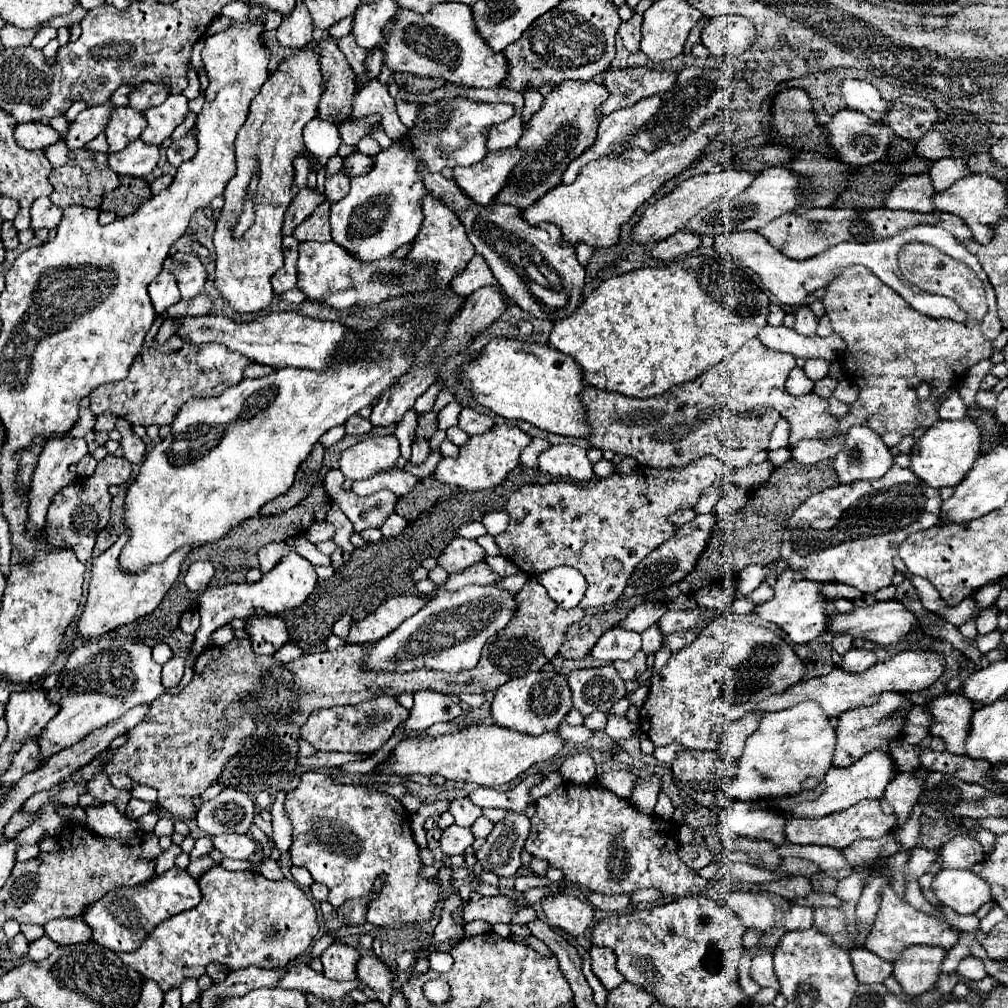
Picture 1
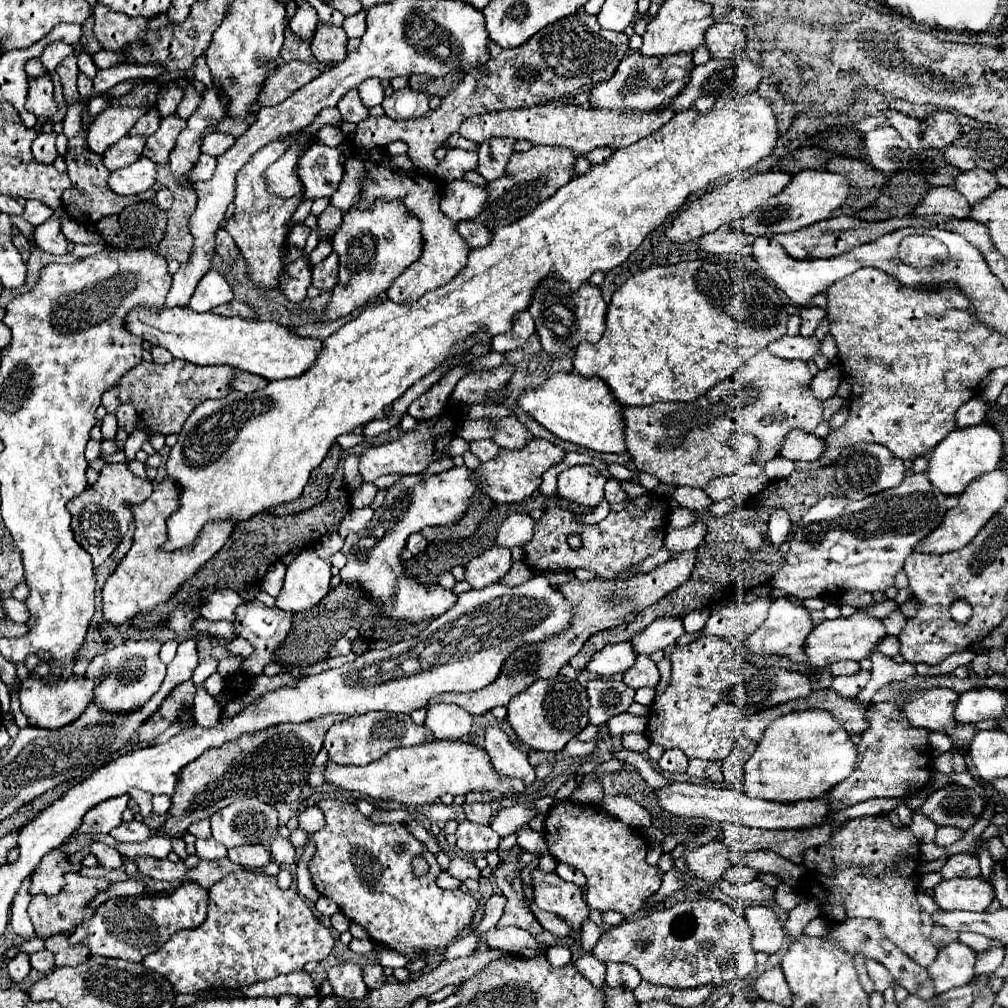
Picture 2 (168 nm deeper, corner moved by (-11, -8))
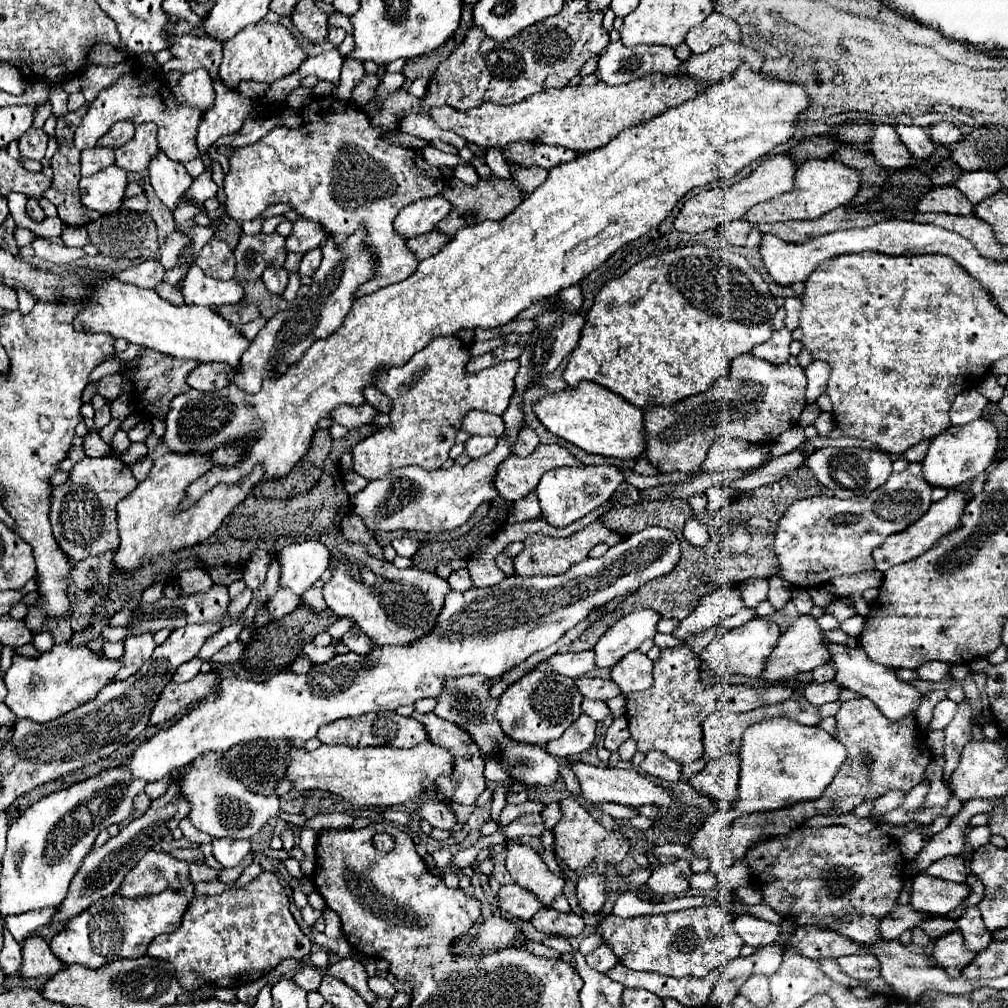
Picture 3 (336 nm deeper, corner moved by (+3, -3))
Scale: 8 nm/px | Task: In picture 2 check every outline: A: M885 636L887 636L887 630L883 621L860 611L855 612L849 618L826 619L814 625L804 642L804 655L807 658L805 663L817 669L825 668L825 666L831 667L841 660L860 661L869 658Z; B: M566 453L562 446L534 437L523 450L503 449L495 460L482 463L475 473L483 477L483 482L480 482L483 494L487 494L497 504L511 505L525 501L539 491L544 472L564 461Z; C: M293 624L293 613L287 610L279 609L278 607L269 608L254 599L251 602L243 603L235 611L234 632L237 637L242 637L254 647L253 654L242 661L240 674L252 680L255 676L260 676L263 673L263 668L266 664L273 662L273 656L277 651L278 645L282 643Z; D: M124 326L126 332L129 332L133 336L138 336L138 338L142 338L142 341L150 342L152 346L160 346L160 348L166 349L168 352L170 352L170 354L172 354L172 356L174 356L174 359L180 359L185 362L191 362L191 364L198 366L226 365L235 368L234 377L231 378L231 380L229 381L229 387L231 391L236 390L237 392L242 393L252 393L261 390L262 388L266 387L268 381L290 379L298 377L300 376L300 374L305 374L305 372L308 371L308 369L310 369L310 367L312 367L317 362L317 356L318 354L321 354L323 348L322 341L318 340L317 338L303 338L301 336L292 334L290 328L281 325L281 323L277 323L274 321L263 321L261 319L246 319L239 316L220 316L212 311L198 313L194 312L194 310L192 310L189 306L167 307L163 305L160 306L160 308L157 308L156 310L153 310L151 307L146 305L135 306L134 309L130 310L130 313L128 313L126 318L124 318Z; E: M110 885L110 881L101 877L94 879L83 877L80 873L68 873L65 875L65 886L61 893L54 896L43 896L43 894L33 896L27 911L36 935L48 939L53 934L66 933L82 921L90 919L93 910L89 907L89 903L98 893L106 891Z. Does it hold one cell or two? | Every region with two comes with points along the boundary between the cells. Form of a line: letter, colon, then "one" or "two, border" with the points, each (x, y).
A: one
B: one
C: one
D: two, border (235, 370), (249, 371), (269, 380)
E: one

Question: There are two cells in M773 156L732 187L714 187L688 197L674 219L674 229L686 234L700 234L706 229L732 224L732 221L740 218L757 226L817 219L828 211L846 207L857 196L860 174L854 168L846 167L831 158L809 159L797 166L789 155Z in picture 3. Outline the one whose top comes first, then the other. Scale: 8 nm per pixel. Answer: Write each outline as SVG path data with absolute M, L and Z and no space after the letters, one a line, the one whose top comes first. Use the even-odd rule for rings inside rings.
M774 154L773 156L771 159L764 160L748 177L740 179L732 187L714 187L688 197L674 219L674 229L686 234L700 234L706 229L732 224L732 221L740 220L753 205L772 200L773 197L791 191L797 165L789 155Z
M831 158L809 159L797 166L791 191L772 200L753 205L741 218L750 224L776 224L793 220L811 220L833 211L838 207L847 206L855 199L860 187L860 174L854 168L846 167Z

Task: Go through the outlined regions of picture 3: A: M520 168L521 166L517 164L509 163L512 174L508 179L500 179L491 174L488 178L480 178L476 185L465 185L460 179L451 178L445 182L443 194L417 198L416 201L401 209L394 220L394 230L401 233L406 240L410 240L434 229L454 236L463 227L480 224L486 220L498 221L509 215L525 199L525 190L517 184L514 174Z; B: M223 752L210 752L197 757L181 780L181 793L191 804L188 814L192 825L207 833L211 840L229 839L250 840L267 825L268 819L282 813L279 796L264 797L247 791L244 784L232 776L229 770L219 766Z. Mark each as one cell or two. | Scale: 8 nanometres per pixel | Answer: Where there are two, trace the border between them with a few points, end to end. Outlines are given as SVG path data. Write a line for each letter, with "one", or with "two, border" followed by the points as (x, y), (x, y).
A: two, border (442, 196), (451, 204), (451, 209), (435, 228)
B: one

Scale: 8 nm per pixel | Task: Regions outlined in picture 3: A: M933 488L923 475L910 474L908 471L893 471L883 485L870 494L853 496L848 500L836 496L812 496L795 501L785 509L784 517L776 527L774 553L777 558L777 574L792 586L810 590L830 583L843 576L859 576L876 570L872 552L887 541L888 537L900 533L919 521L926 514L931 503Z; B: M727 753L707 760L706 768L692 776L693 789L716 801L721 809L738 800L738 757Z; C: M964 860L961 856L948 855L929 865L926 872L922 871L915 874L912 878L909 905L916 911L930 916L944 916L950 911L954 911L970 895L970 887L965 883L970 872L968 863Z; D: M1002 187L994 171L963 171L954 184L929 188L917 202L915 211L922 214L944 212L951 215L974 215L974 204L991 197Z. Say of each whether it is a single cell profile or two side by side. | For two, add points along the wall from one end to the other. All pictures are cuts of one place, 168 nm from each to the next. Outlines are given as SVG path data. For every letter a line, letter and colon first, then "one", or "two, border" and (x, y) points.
A: one
B: one
C: two, border (926, 872), (946, 880), (964, 882)
D: two, border (952, 184), (963, 194), (973, 204)

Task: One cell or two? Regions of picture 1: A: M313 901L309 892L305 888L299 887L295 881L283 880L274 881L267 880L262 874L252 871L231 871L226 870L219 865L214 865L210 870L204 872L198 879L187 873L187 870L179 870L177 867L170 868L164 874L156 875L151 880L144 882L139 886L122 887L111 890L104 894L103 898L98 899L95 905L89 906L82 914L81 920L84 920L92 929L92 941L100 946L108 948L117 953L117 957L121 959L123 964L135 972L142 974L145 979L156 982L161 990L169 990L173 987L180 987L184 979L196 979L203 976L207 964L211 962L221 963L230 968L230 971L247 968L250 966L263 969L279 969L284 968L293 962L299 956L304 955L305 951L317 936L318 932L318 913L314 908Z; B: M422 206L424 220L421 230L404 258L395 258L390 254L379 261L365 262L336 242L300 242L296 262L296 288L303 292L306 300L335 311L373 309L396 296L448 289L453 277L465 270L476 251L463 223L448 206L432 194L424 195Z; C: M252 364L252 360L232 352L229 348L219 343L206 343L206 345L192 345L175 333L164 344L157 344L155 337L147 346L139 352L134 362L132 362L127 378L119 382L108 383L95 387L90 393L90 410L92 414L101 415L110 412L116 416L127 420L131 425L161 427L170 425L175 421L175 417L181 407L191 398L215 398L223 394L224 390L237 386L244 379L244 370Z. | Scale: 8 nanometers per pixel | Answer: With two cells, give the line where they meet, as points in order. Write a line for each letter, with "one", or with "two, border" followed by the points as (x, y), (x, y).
A: two, border (198, 879), (197, 884), (201, 898), (196, 905), (161, 921), (132, 951), (115, 951)
B: two, border (405, 257), (417, 262), (432, 262), (436, 268), (434, 278), (441, 287)
C: one

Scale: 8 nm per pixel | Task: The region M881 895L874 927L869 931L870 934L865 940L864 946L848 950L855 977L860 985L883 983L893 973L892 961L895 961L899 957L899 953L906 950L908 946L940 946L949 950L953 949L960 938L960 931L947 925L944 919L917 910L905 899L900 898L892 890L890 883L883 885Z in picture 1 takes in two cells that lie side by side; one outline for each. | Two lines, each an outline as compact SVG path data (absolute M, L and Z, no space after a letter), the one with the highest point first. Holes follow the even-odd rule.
M890 883L883 885L881 890L879 911L876 914L874 927L869 931L864 947L878 954L884 960L895 961L899 953L906 950L908 946L929 945L940 946L945 950L953 949L959 941L960 931L947 925L946 921L927 912L922 912L908 904L905 899L900 898L893 890Z
M864 946L848 950L855 977L860 985L883 983L894 970L892 962L884 960Z

